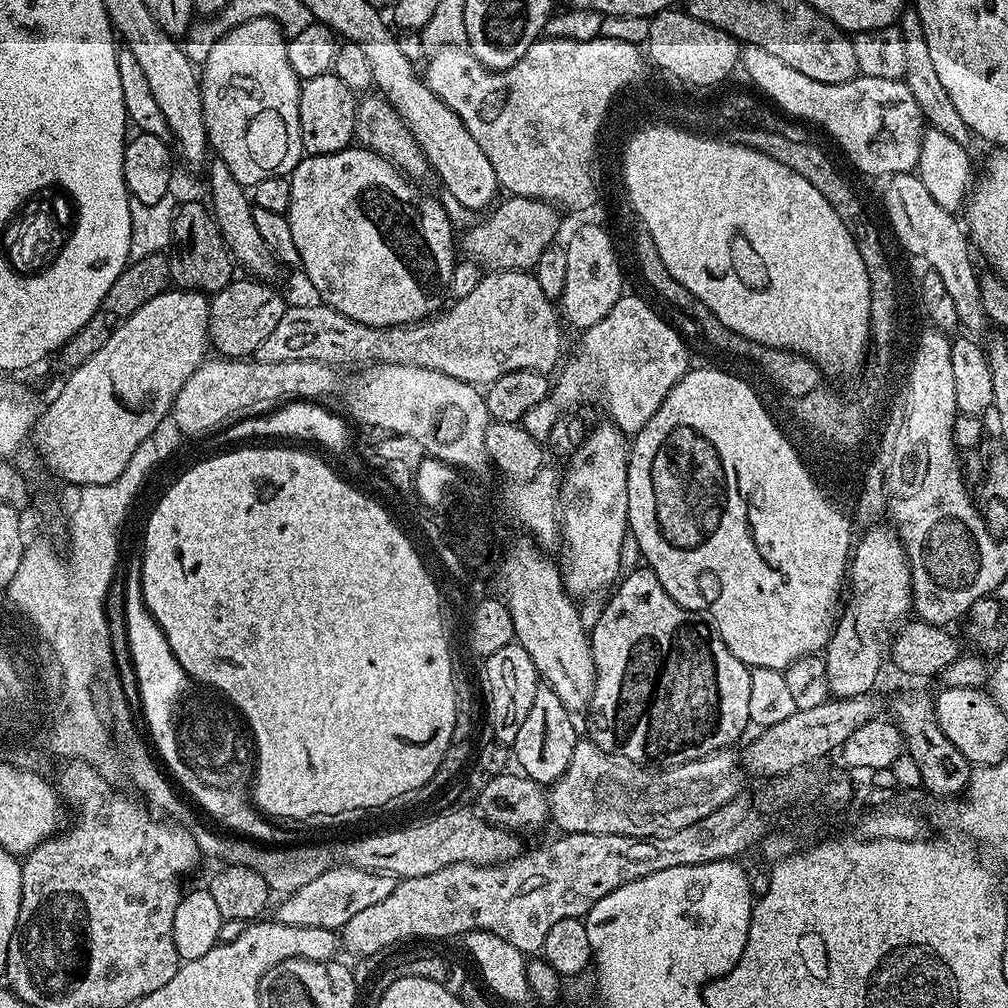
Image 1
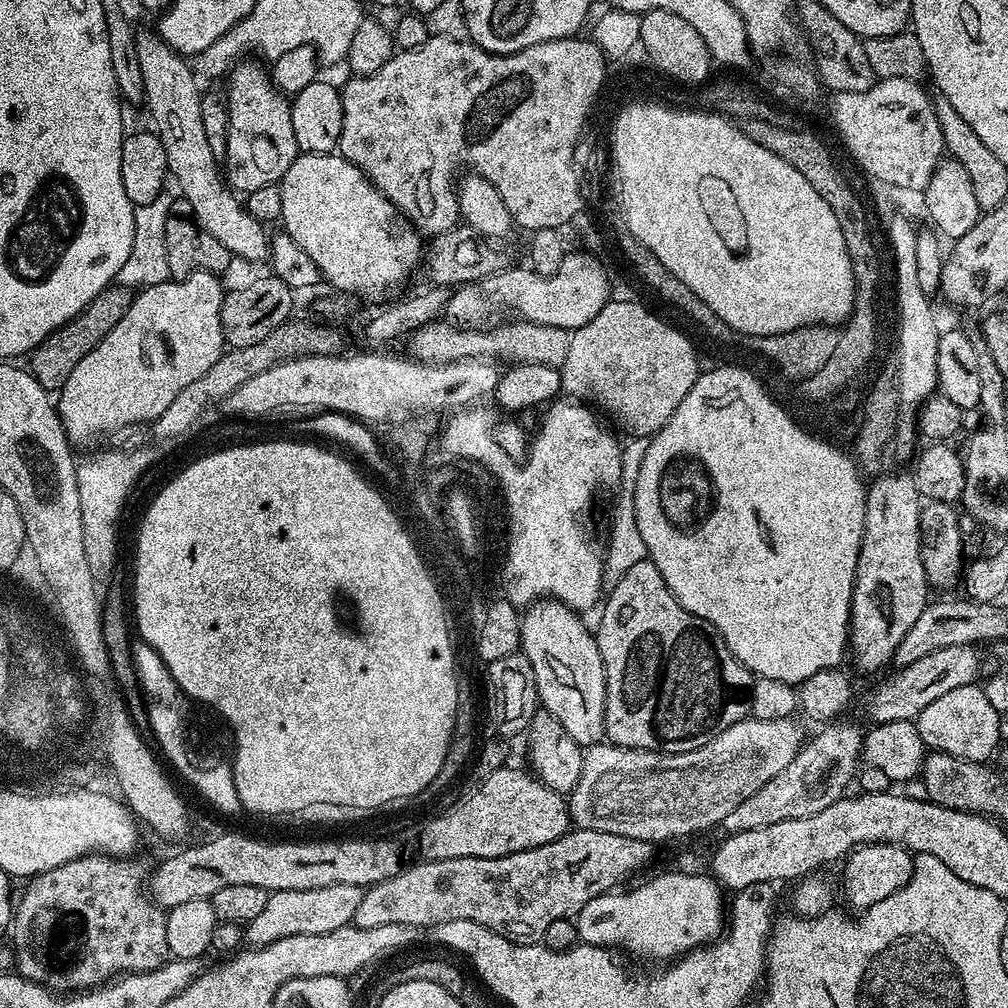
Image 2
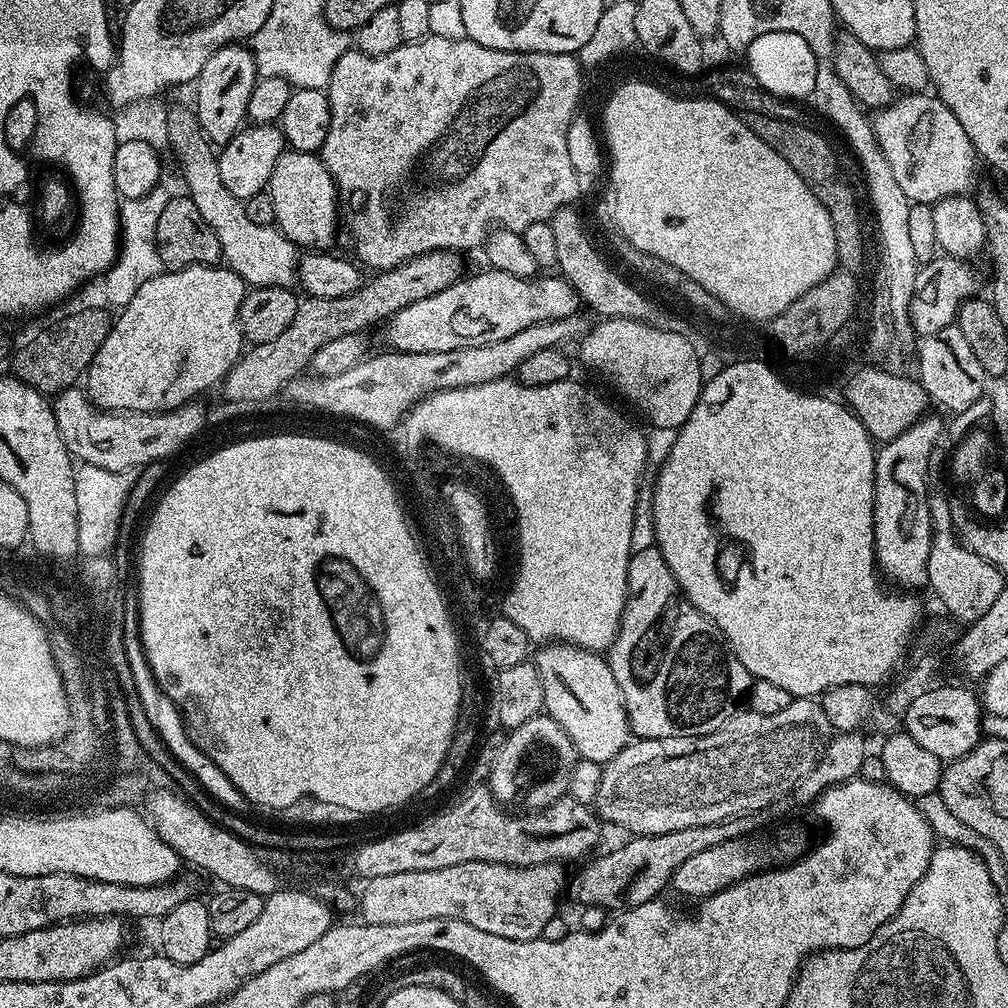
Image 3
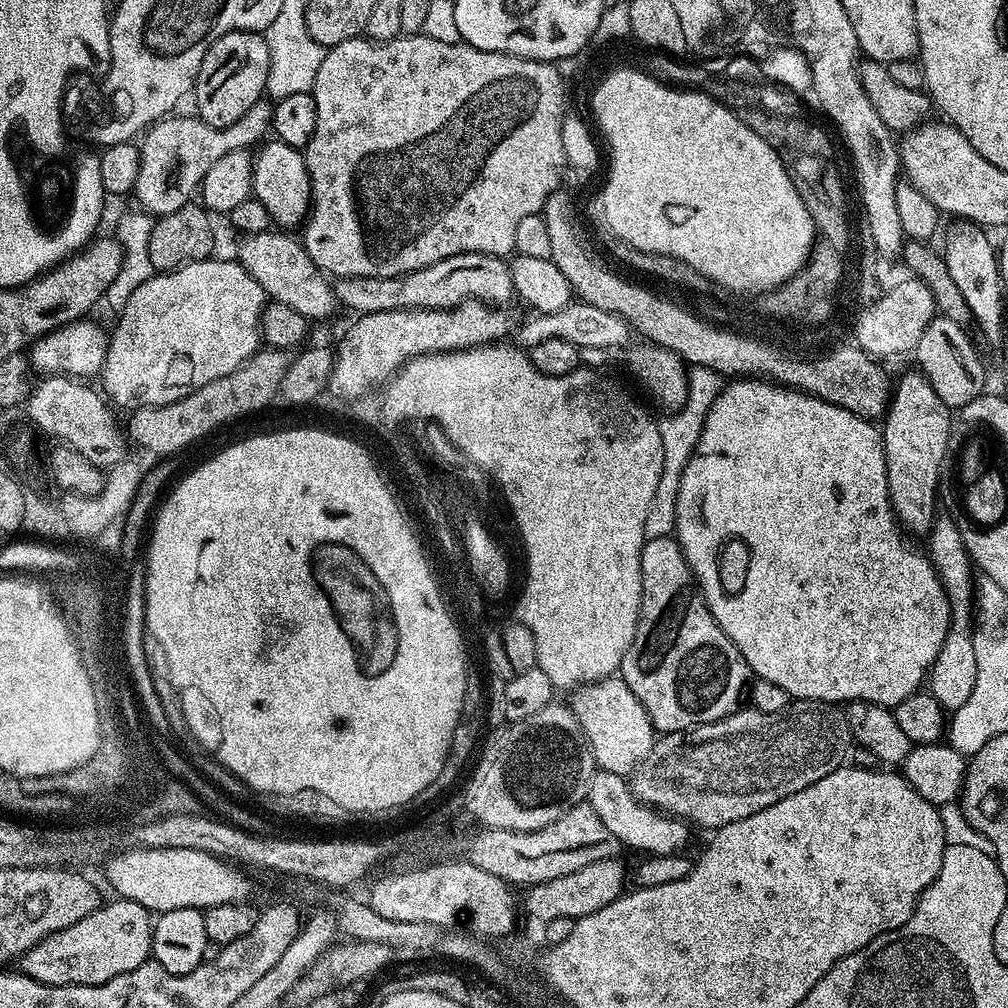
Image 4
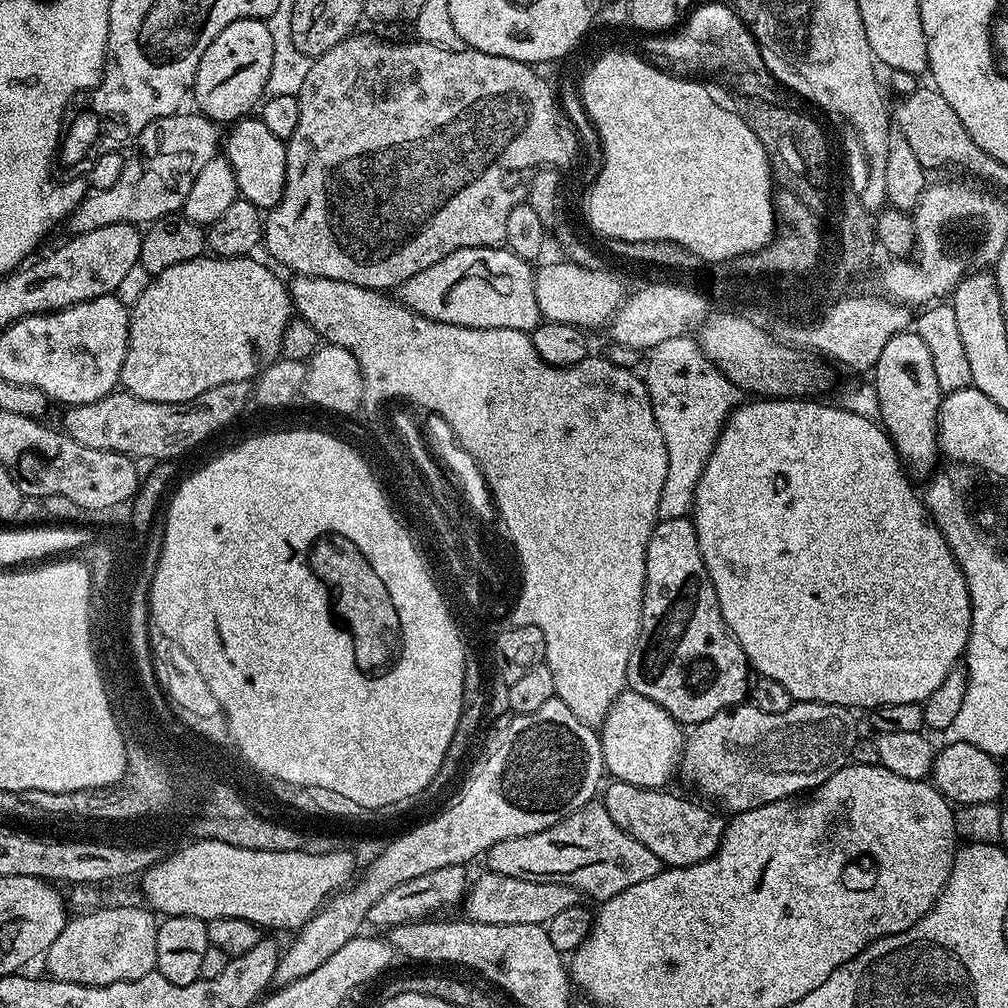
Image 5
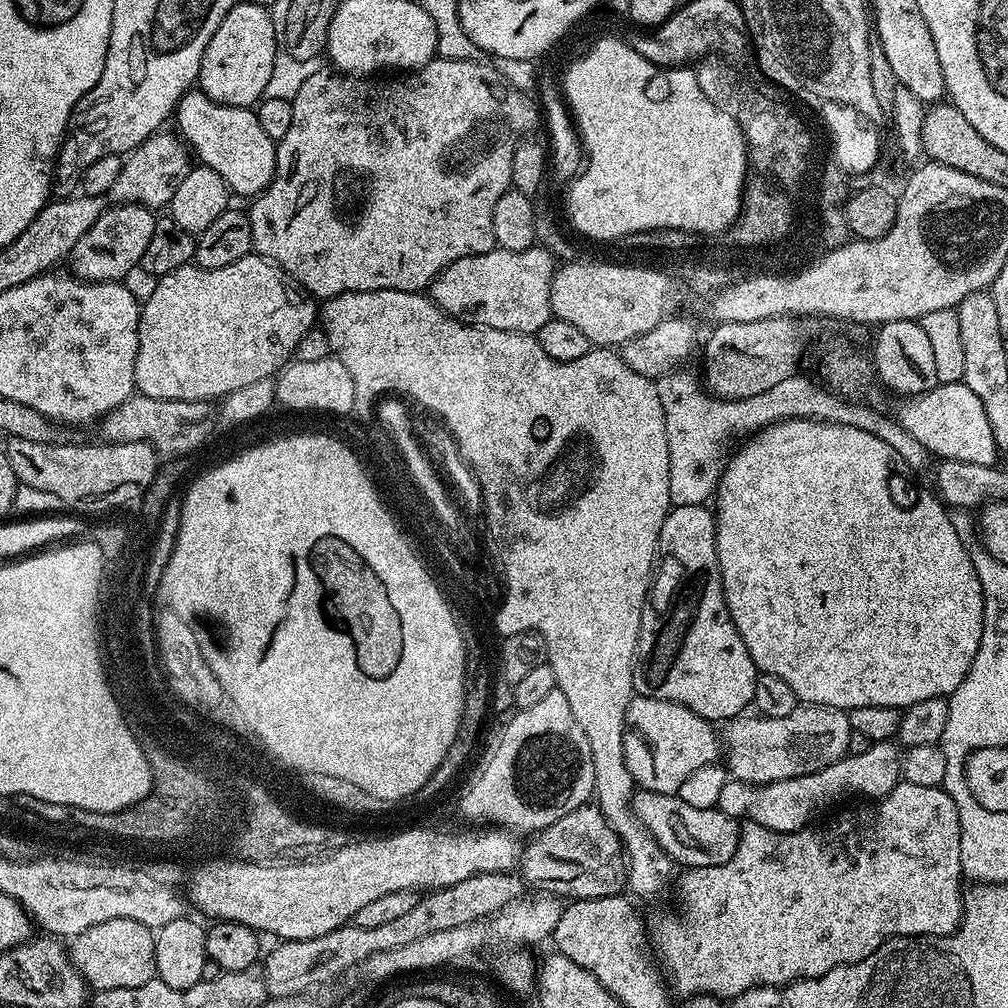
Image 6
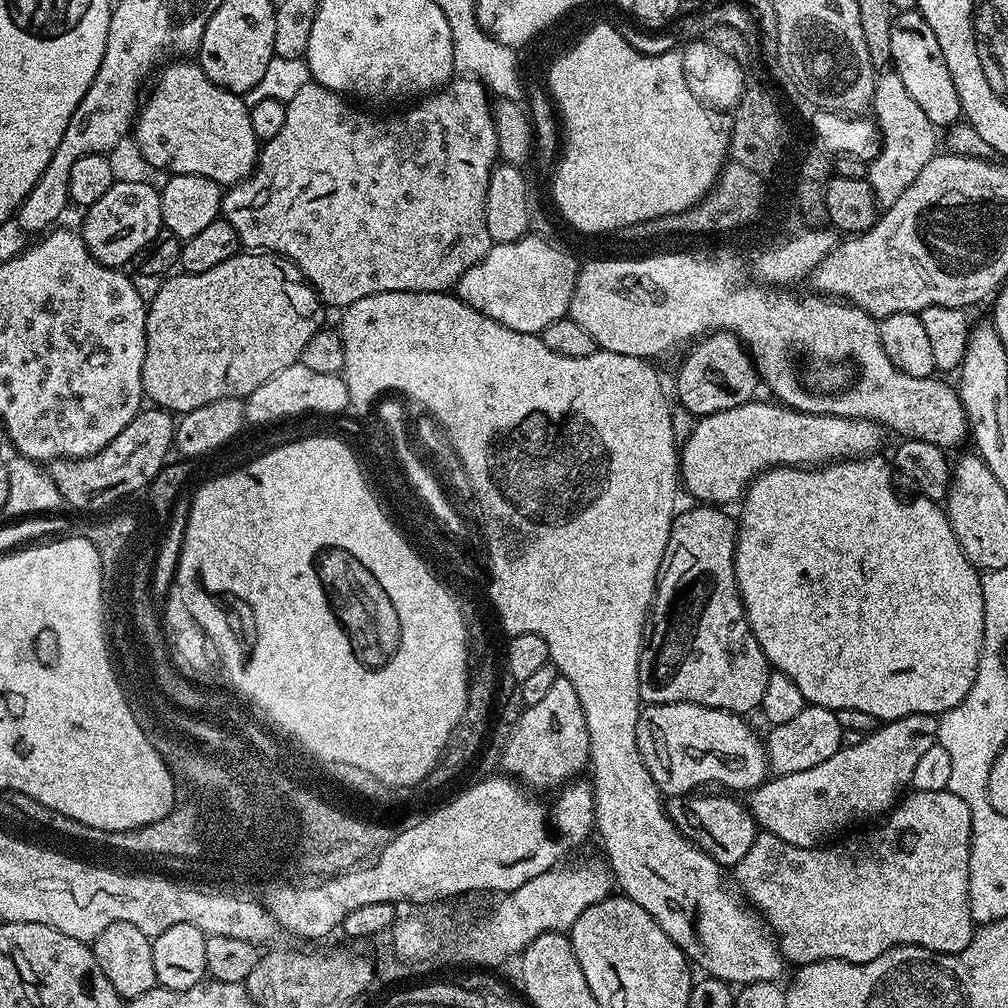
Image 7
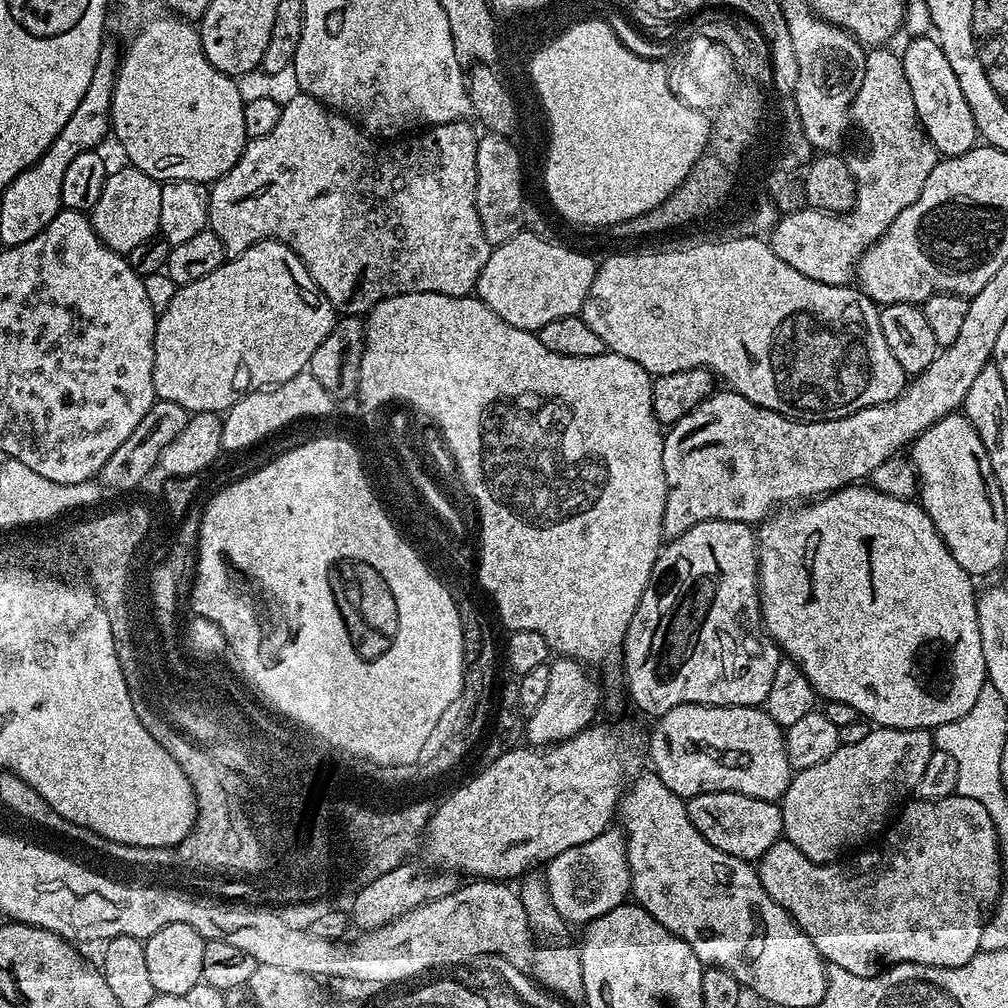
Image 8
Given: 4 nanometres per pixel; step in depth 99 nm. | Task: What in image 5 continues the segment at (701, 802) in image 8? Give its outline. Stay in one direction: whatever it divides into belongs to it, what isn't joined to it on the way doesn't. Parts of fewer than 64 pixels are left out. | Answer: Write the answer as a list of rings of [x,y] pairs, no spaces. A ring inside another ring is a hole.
[[[621,780],[609,783],[609,788],[603,789],[604,797],[602,803],[606,811],[610,814],[610,818],[622,830],[626,830],[626,834],[630,834],[630,838],[634,838],[638,842],[642,842],[642,846],[646,846],[646,850],[658,854],[658,858],[666,866],[674,868],[685,868],[691,864],[697,864],[703,860],[709,860],[715,852],[720,849],[720,843],[724,837],[725,817],[720,817],[719,811],[711,812],[703,803],[695,804],[692,800],[683,800],[680,796],[675,796],[669,790],[661,790],[658,788],[639,788],[633,784],[627,784]]]

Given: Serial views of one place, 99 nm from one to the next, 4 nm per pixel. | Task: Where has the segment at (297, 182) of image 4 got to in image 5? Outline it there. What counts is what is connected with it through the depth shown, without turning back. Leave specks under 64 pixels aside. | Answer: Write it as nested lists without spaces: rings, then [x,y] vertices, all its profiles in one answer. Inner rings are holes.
[[[259,118],[237,120],[226,136],[226,155],[238,182],[238,193],[255,208],[270,210],[284,197],[286,182],[285,141],[279,140]]]

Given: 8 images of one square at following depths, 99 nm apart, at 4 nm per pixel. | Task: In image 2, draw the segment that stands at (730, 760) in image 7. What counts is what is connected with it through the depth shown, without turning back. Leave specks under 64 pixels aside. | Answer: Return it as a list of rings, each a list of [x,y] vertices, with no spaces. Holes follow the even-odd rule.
[[[545,598],[529,604],[520,618],[520,651],[534,670],[543,711],[554,714],[574,742],[587,746],[605,739],[606,674],[593,629],[579,619],[583,620],[560,600]]]

